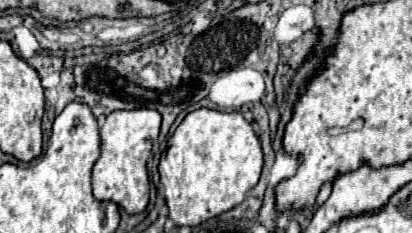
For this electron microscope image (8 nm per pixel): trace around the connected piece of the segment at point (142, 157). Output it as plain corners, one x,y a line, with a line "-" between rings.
154,109
112,111
100,129
102,153
92,169
92,193
98,201
112,201
126,209
126,213
142,213
148,205
150,181
146,161
152,151
152,143
160,133
160,113

